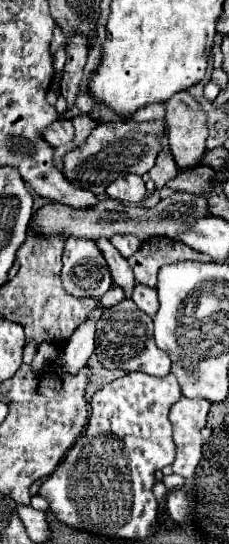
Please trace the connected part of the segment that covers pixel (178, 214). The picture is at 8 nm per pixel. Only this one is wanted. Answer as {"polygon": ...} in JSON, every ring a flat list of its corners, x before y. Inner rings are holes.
{"polygon":[[174,192,168,198,162,198,156,206,144,208,134,204,122,204,120,200,102,200,96,204,96,208,66,208,66,204,58,202,46,202,42,208,38,208,38,216,32,216,30,228,38,224,38,232,46,232,46,236,54,236,54,232,62,232,66,238,70,236,82,236,96,240,100,236,112,238,114,234,134,234,142,242,150,240,154,236,166,236,176,240,182,232,190,230,190,226,196,220,202,220,210,216,208,212,208,196,194,196,186,192]]}

